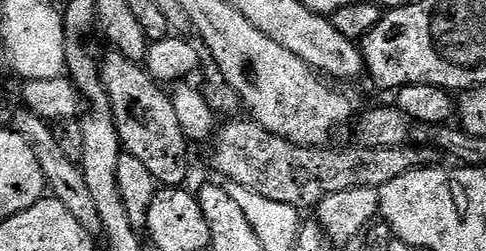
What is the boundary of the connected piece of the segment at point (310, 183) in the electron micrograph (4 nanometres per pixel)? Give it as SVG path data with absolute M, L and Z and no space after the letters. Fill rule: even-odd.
M230 118L226 125L219 127L216 132L214 144L214 168L220 175L226 176L225 179L232 183L239 183L240 186L246 186L248 190L255 191L263 198L271 199L274 202L283 203L285 206L305 210L305 208L313 209L324 198L328 198L328 194L340 194L340 190L356 190L357 188L382 188L388 182L392 182L392 178L400 178L400 174L410 171L411 168L432 168L441 165L444 160L443 153L437 148L429 146L392 146L391 148L363 148L361 146L353 146L354 148L334 148L335 146L323 146L321 148L309 148L308 146L300 146L288 142L284 138L280 138L276 134L272 134L268 130L264 130L264 126L260 126L254 120L243 118L243 120L234 120L238 118Z

